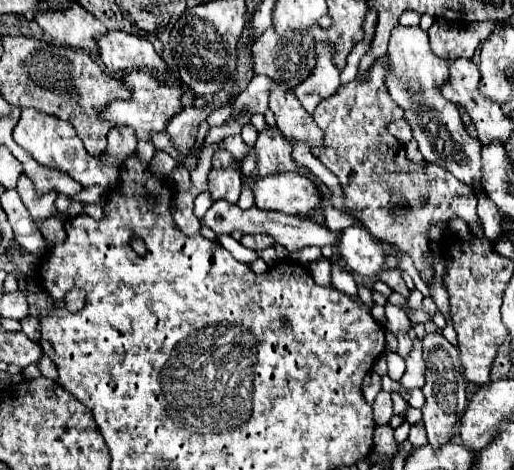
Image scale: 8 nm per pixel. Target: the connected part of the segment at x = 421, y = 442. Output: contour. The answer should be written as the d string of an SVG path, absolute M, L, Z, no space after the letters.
M419 422L419 424L413 424L411 426L411 434L409 434L409 442L415 446L415 448L421 448L427 444L427 436L425 436L425 426Z

